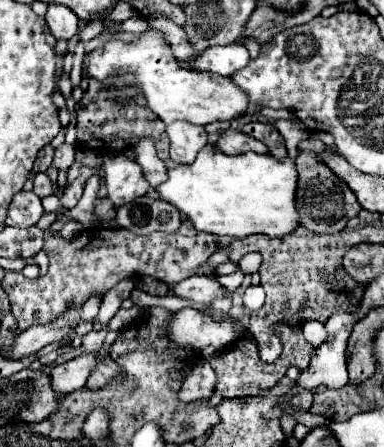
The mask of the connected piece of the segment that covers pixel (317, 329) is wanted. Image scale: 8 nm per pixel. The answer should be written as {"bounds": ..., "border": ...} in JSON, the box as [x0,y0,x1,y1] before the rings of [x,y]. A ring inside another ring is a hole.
{"bounds":[301,321,327,347],"border":[[[307,321],[307,323],[301,327],[301,331],[303,331],[305,339],[307,339],[313,347],[319,347],[319,345],[323,343],[323,339],[327,337],[325,327],[323,327],[323,323],[319,323],[319,321]]]}

